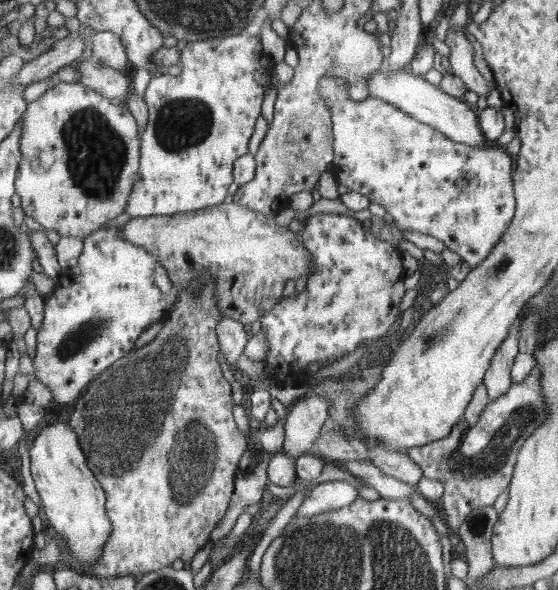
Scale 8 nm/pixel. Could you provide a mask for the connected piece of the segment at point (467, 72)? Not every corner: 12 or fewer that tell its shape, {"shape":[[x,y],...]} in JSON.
{"shape":[[468,24],[449,28],[451,76],[485,97],[493,88],[479,75]]}

